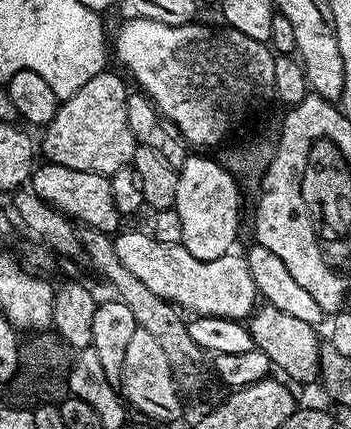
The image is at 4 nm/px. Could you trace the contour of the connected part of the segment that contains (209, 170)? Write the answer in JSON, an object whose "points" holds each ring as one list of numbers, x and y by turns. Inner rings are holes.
{"points":[[189,154,188,159,178,168,178,193,176,194,176,206,174,216,180,222,179,242,194,257,202,261,214,261,218,257,229,254,233,250,232,242,235,244,238,239,238,225,240,224,240,212,242,210,242,200,240,198,240,187,226,173,226,169,215,158,203,159,203,154]]}

